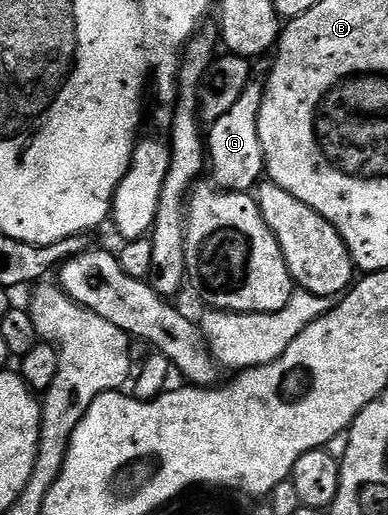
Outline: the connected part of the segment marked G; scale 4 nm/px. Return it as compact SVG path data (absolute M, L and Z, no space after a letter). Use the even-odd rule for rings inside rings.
M258 61L253 64L250 80L244 87L244 91L236 100L236 105L228 110L218 120L211 122L208 127L208 171L211 171L213 182L224 191L241 191L250 193L257 188L263 178L266 169L266 158L260 145L260 129L258 128L258 118L260 117L260 105L264 101L264 89L270 76L270 63Z

